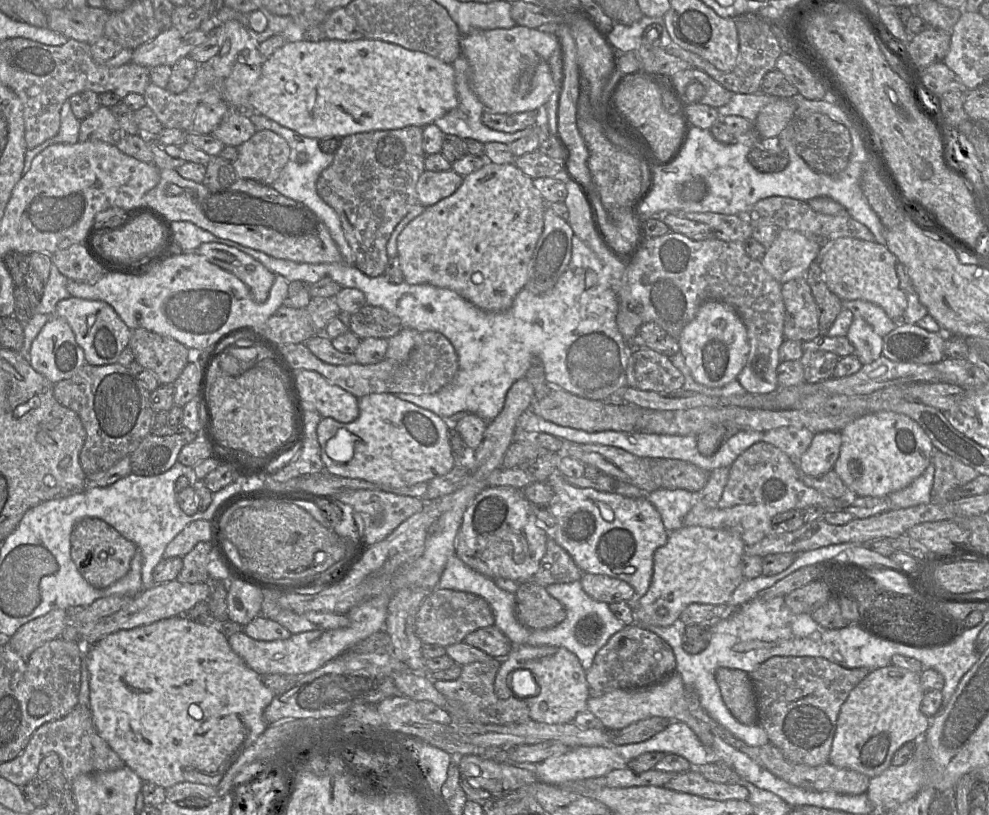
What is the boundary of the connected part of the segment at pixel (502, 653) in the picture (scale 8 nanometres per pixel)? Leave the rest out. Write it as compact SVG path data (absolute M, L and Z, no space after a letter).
M496 626L475 630L466 636L464 641L496 659L506 658L515 647Z

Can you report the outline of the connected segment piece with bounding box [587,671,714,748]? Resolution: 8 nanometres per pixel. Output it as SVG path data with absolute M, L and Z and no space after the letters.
M676 671L662 681L649 686L617 689L600 697L589 698L587 710L594 714L601 721L603 728L608 731L619 731L635 722L651 717L661 717L685 723L707 748L710 748L714 741L714 735L709 726L690 713L685 700L685 685L681 675Z

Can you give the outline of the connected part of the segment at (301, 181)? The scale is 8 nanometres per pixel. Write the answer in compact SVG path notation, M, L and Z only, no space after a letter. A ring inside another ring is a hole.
M258 112L246 114L249 114L249 119L255 125L256 131L270 130L275 132L276 134L283 137L290 147L289 160L285 167L282 169L279 177L271 186L280 194L304 204L311 211L313 211L314 214L320 220L322 220L322 222L327 227L332 239L336 243L342 255L343 263L347 265L354 265L355 257L351 247L349 246L349 243L344 236L341 221L337 213L318 195L316 189L316 183L321 172L333 162L334 155L332 153L330 154L322 152L319 148L318 139L302 136L289 128L281 126L277 122L261 115ZM302 152L307 154L307 161L301 164L298 162L297 158L298 154Z

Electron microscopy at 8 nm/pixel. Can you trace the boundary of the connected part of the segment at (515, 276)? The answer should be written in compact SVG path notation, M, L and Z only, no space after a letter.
M490 162L485 164L479 170L463 177L462 184L453 194L433 205L425 207L424 211L411 220L401 231L397 238L397 256L404 276L404 282L411 285L429 284L452 290L468 302L487 312L496 313L508 310L512 306L516 295L524 288L527 282L529 262L543 231L546 206L547 202L533 185L533 179L525 175L514 163L495 164Z

